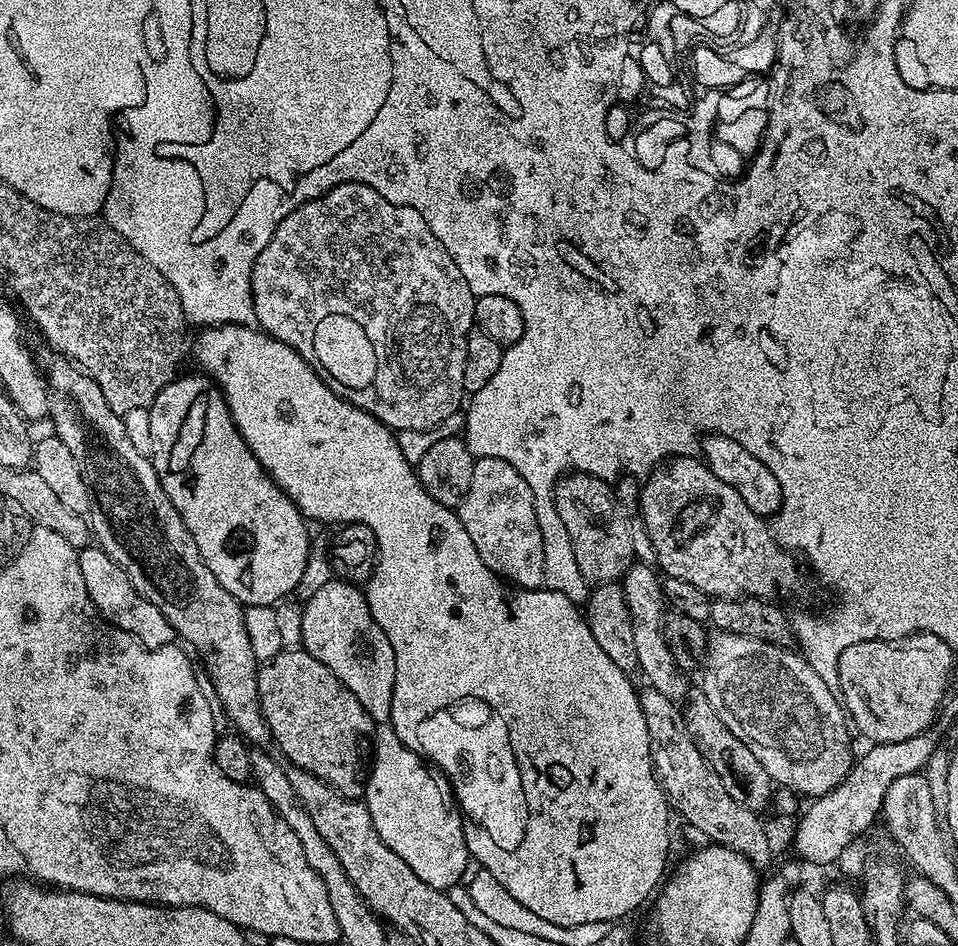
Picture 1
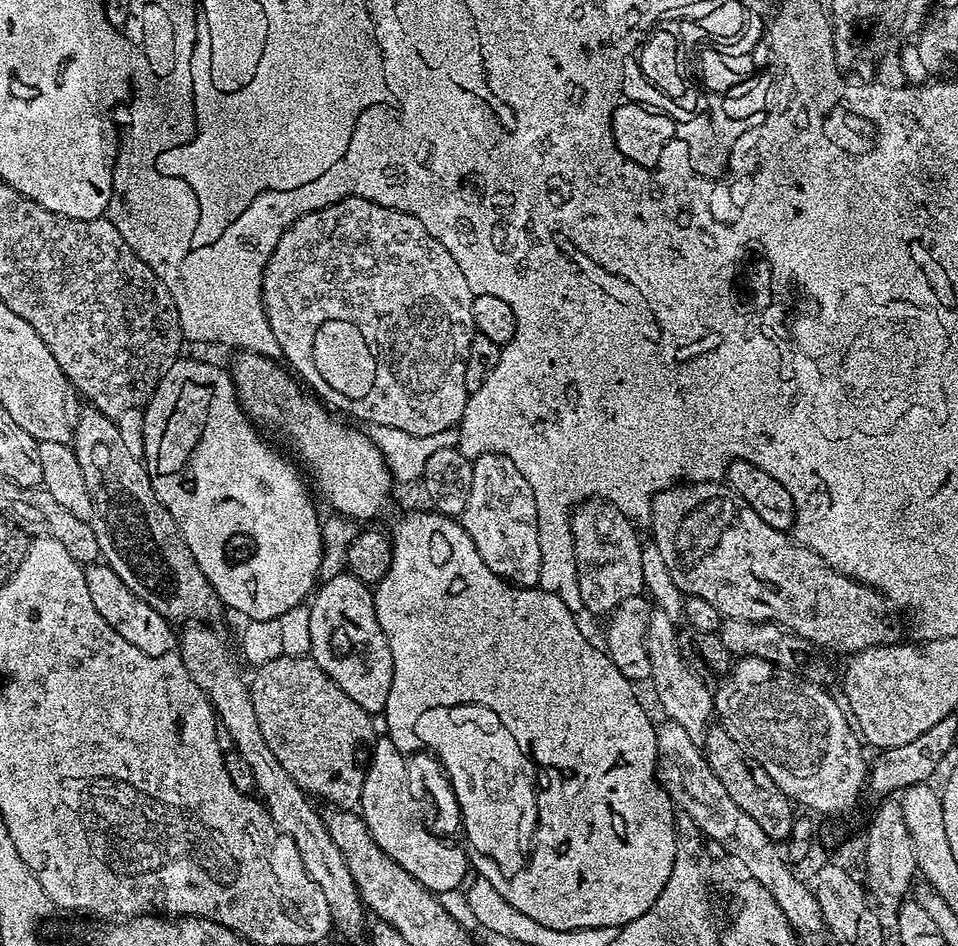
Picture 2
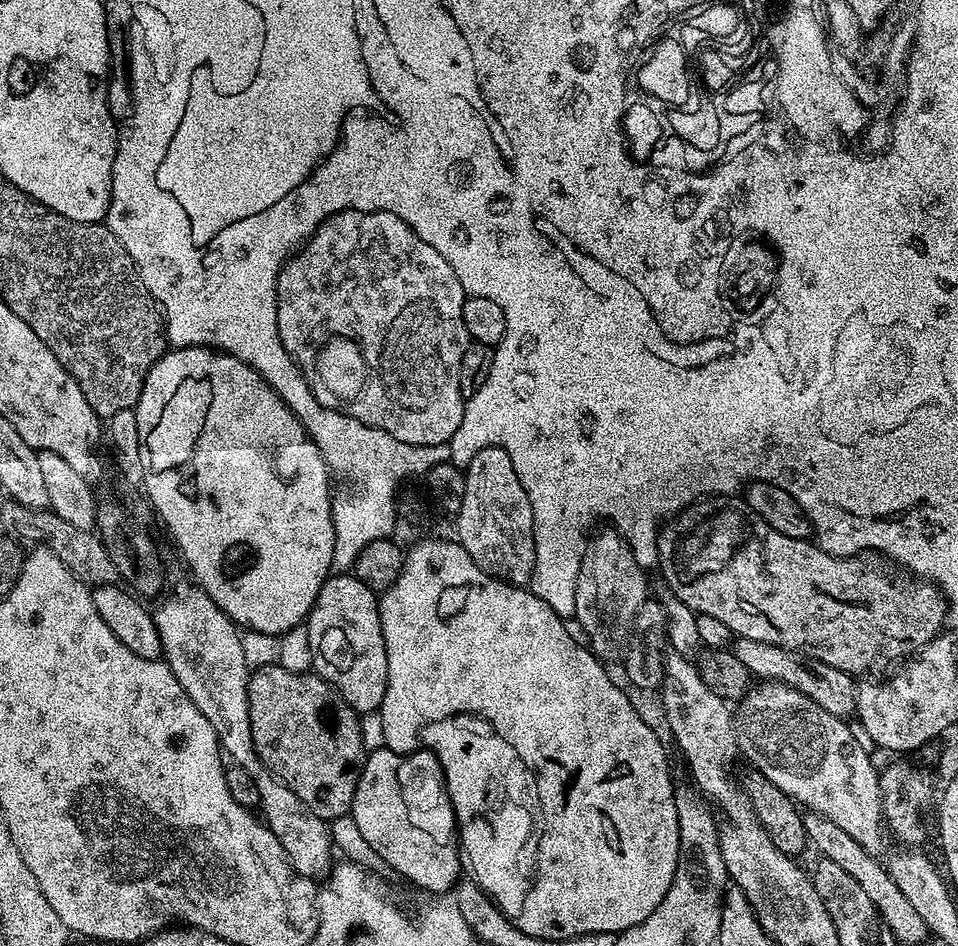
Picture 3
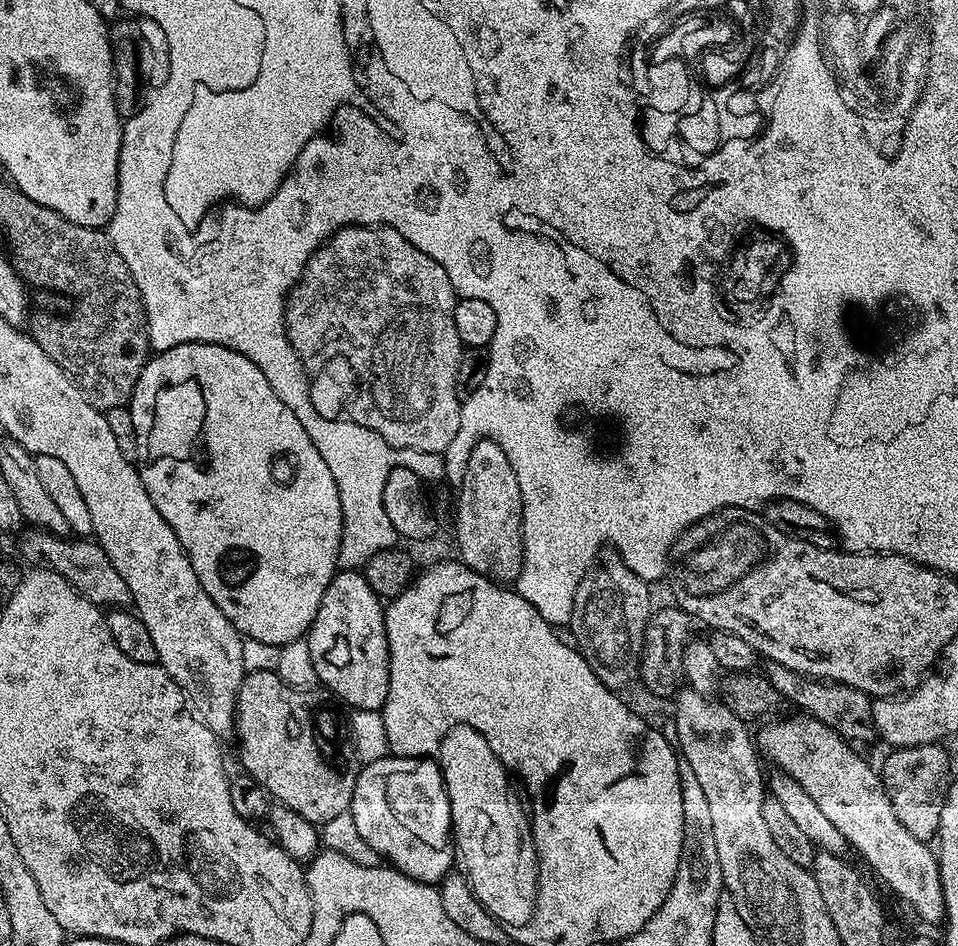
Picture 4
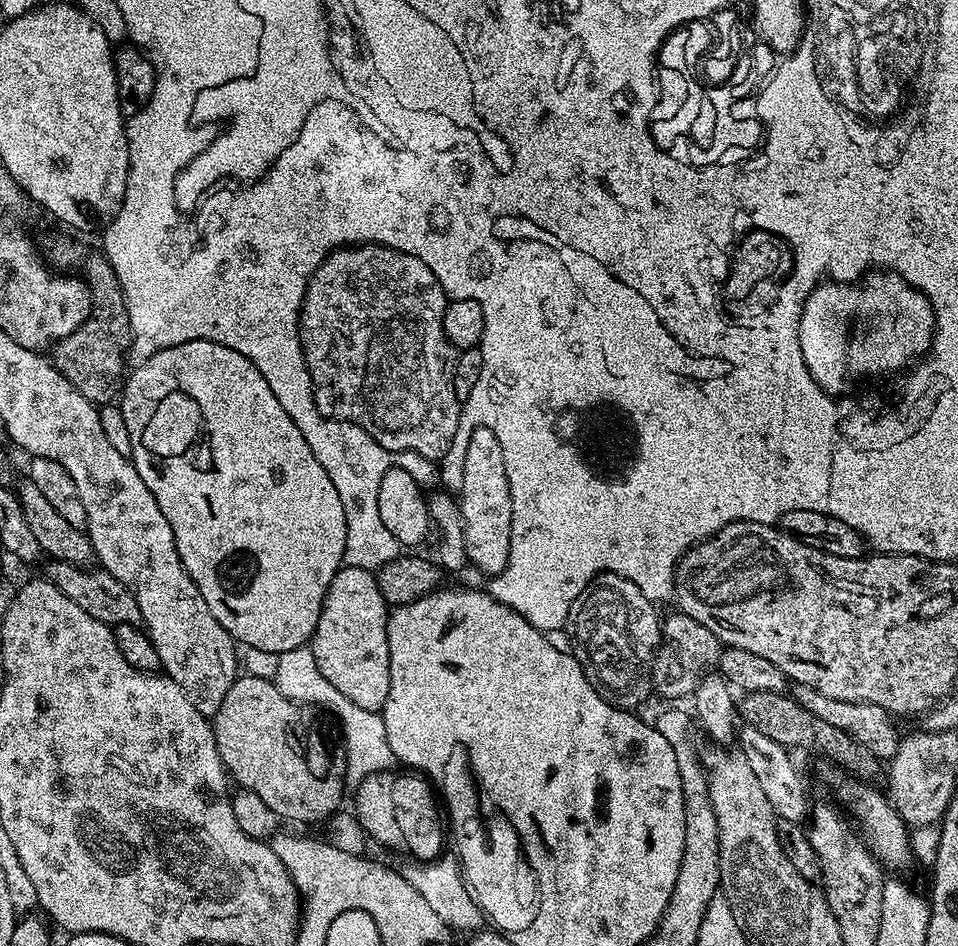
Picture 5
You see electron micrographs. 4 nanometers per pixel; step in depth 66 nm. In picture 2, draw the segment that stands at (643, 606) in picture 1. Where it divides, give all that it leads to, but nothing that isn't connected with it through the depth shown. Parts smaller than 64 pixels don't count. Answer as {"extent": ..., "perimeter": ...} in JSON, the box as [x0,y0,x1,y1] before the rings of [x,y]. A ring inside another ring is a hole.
{"extent":[646,607,714,738],"perimeter":[[[653,607],[650,622],[646,630],[646,654],[650,658],[650,685],[656,691],[656,700],[660,703],[663,715],[678,722],[686,734],[694,738],[703,737],[714,720],[714,692],[707,688],[705,677],[696,672],[684,661],[678,650],[677,625],[672,623],[658,607]]]}

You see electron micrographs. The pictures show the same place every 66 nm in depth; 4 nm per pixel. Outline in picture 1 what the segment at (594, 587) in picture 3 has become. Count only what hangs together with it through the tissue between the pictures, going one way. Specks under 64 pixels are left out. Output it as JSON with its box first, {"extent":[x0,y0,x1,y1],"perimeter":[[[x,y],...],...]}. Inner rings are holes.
{"extent":[554,472,634,586],"perimeter":[[[572,472],[561,476],[554,489],[555,519],[566,526],[579,579],[589,580],[592,586],[619,581],[634,563],[629,517],[624,517],[608,488],[611,488],[609,481],[587,476],[585,472]]]}

